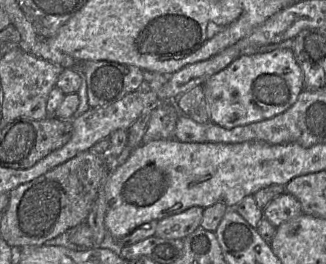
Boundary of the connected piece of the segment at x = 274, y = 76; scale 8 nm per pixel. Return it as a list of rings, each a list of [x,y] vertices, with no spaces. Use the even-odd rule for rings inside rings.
[[[292,49],[242,55],[204,84],[211,122],[231,129],[272,118],[290,108],[305,89],[303,72]]]

